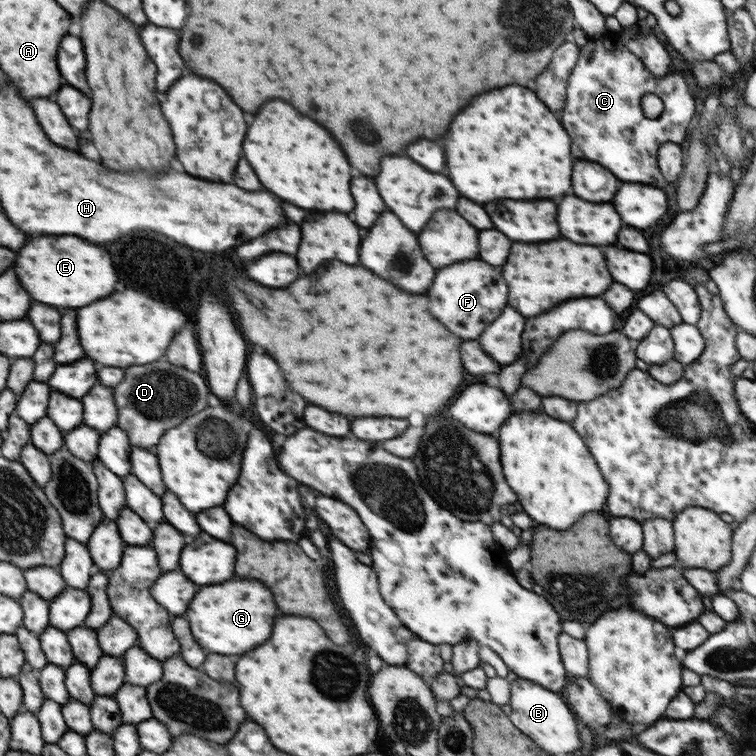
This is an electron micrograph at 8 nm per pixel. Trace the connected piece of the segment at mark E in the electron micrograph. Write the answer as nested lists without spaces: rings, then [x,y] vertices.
[[[46,236],[30,242],[20,254],[16,270],[38,302],[58,308],[90,306],[98,302],[100,296],[110,296],[118,282],[110,254],[80,236]]]

